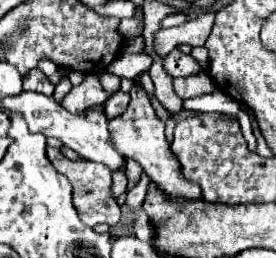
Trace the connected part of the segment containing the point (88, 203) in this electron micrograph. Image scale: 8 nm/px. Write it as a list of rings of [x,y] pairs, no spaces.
[[[47,148],[47,158],[51,160],[51,164],[55,166],[57,172],[65,174],[73,186],[73,204],[79,212],[79,218],[87,224],[87,226],[95,226],[99,222],[105,222],[109,226],[117,224],[121,218],[121,208],[113,198],[111,192],[111,170],[107,166],[101,166],[97,162],[75,162],[69,160],[61,150],[57,148]]]

